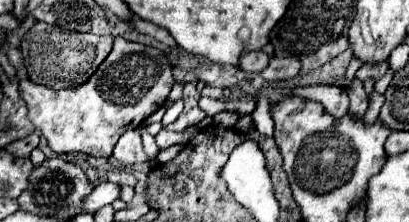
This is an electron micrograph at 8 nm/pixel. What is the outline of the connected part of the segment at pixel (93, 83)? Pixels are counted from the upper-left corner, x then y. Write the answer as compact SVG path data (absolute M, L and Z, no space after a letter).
M115 38L113 50L99 70L81 86L71 90L51 90L33 84L29 78L19 82L19 94L29 108L29 120L47 138L57 154L85 152L109 158L119 136L129 128L139 128L147 116L157 112L173 88L171 64L153 46Z

